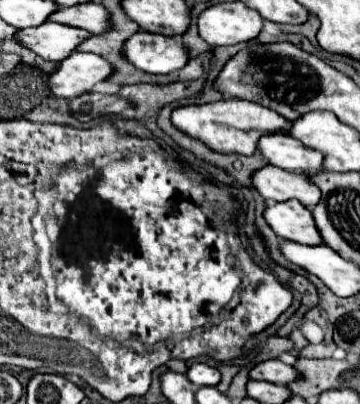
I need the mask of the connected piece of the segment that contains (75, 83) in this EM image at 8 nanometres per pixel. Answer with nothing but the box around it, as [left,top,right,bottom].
[47,51,113,99]

